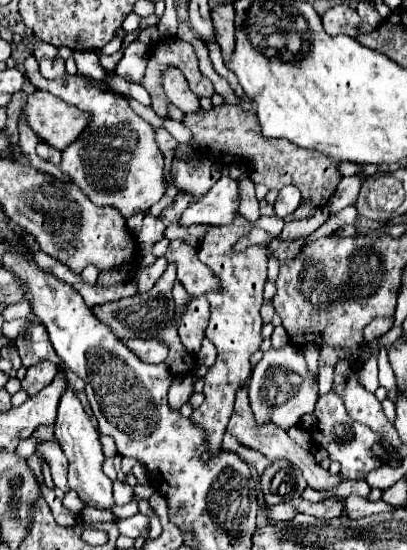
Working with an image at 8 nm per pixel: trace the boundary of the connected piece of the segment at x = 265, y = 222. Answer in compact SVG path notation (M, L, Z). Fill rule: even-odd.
M261 217L257 223L253 223L253 227L261 227L261 229L265 229L267 233L271 233L271 235L279 235L281 233L281 229L283 229L283 225L285 225L285 221L281 219L281 217Z

